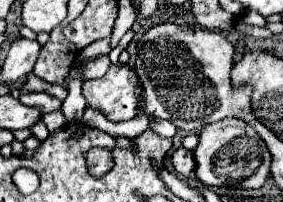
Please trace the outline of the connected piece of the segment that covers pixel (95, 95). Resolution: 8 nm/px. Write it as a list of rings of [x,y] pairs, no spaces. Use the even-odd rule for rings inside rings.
[[[111,65],[105,77],[83,81],[87,105],[107,115],[111,121],[133,119],[139,107],[137,75],[125,65]]]

